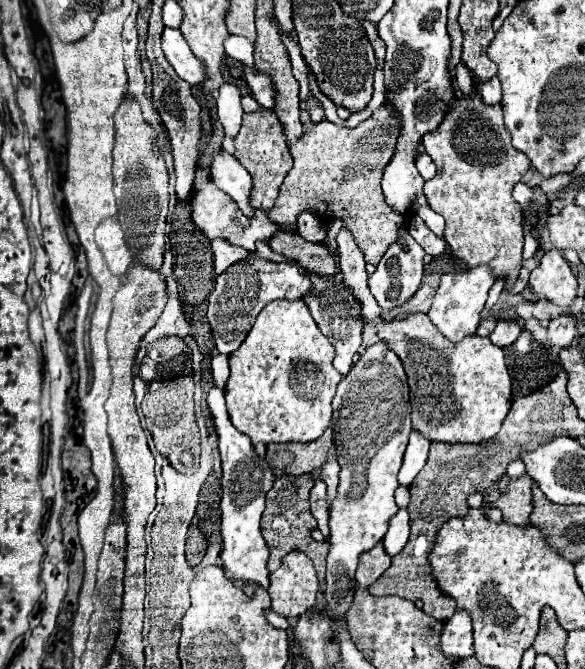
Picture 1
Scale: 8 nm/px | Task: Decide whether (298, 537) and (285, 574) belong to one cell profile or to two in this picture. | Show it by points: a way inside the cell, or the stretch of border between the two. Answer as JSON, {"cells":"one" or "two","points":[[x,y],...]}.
{"cells":"two","points":[[270,572],[274,572],[279,568],[285,554],[293,550],[300,550],[307,553],[307,556],[313,561],[320,589]]}

